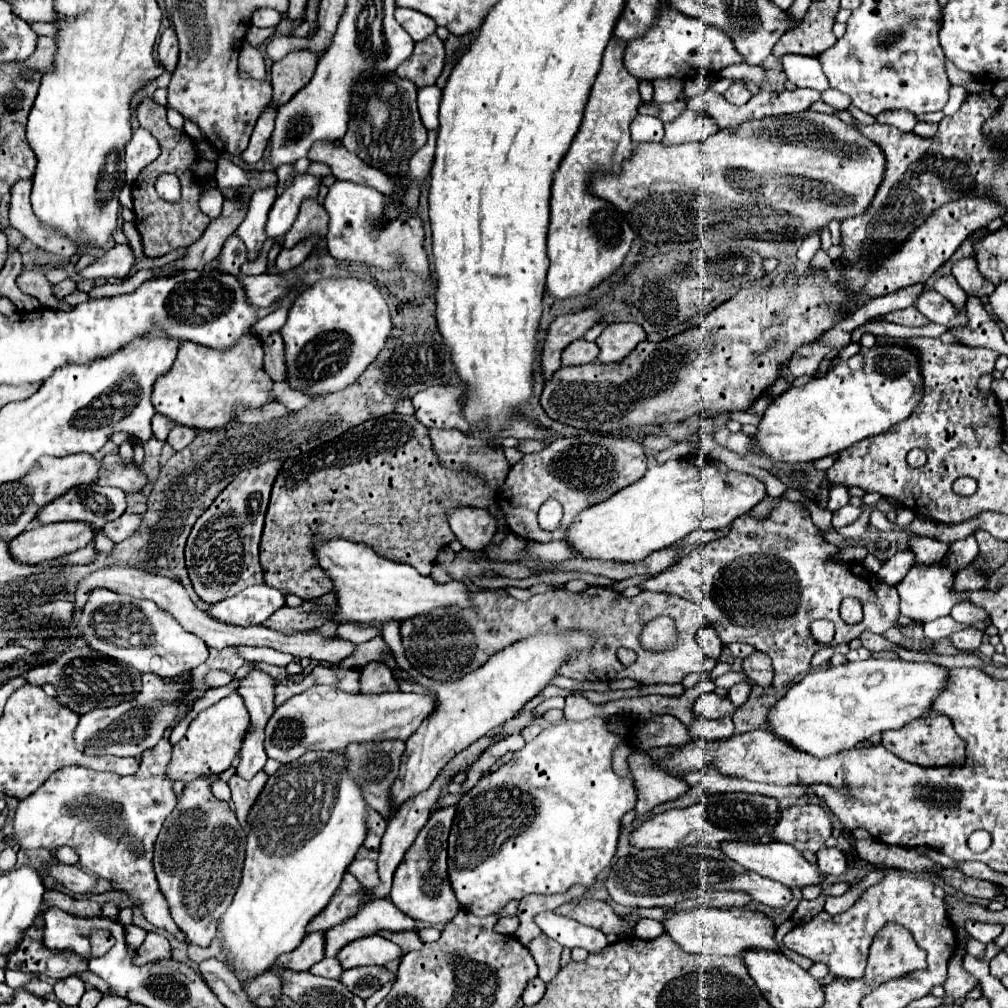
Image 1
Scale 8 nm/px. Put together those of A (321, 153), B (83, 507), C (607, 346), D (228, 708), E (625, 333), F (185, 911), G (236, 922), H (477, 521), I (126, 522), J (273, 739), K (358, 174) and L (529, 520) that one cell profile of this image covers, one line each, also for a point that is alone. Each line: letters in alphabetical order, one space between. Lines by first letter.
A K
B
C E
D
F
G
H
I
J
L

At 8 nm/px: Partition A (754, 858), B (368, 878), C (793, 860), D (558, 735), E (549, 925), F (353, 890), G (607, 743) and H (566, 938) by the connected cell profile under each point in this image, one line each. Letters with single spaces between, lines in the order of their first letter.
A C
B
D G
E H
F

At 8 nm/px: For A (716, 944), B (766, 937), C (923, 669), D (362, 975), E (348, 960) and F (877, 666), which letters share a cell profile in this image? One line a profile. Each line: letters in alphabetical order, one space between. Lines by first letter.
A B
C F
D
E

